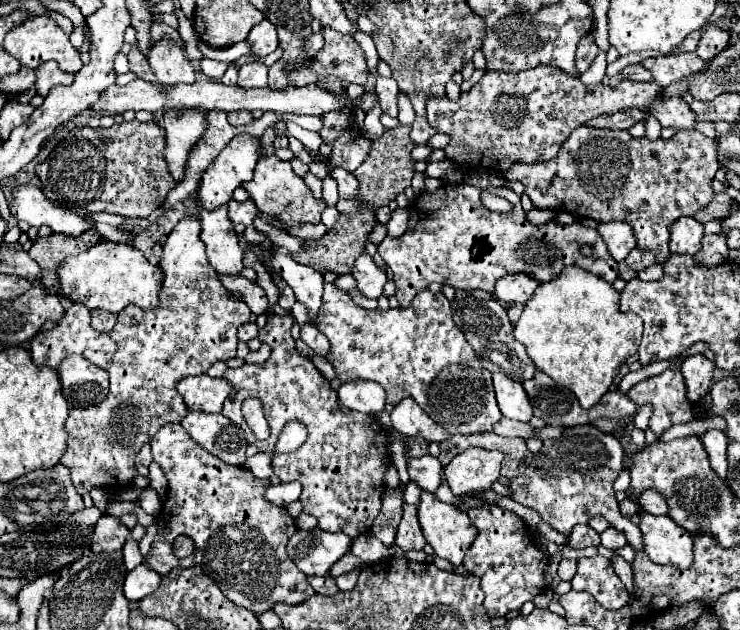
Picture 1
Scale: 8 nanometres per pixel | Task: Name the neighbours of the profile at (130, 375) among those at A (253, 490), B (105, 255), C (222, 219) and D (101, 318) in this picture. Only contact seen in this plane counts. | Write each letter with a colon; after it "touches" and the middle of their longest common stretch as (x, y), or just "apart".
A: touches (161, 427)
B: touches (158, 294)
C: touches (203, 242)
D: touches (98, 330)

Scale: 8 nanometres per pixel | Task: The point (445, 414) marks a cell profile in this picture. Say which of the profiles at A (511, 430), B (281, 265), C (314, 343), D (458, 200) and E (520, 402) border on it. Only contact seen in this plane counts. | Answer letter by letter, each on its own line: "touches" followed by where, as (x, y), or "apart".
A: touches (495, 422)
B: touches (321, 304)
C: touches (327, 339)
D: touches (411, 299)
E: touches (495, 396)

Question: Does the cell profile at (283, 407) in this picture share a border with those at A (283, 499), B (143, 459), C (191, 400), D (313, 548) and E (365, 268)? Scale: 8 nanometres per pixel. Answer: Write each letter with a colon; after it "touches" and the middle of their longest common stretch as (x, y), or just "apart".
A: touches (298, 483)
B: apart
C: touches (228, 394)
D: touches (335, 532)
E: apart

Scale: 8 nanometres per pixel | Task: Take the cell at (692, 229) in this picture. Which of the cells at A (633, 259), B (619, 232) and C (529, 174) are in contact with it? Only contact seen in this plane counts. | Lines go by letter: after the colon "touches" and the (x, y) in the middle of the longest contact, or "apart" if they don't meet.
A: apart
B: apart
C: touches (669, 227)

